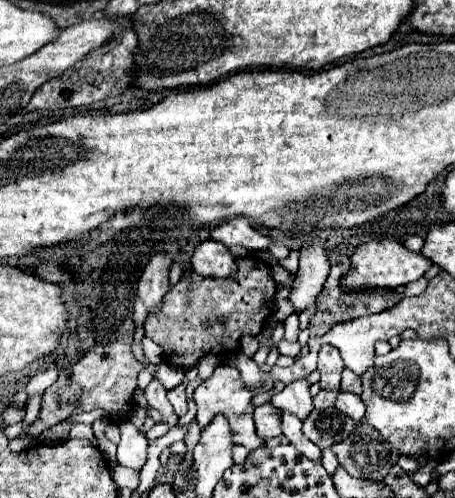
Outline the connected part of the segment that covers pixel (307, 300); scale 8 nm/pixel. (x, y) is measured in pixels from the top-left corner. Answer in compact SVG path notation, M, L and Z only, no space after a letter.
M314 243L310 247L300 249L300 269L294 275L294 283L288 297L294 307L294 313L302 313L308 307L316 305L316 299L326 283L328 271L328 253L322 245Z

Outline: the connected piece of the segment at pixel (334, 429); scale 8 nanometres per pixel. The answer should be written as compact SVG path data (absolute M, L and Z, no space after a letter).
M336 407L326 411L312 411L310 417L304 421L304 435L316 443L320 449L326 449L338 441L344 441L356 429L356 421L348 419Z

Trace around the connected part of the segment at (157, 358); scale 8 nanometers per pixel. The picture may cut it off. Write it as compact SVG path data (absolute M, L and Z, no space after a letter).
M144 337L144 355L146 355L146 359L148 359L150 363L160 363L164 353L162 353L162 349L160 349L152 339Z

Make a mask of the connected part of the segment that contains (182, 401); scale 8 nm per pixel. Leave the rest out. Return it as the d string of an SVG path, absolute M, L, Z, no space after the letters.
M182 383L182 385L178 385L176 389L172 389L172 391L168 391L168 399L170 399L170 403L172 403L172 407L174 407L174 411L176 411L176 415L178 417L182 417L182 415L186 415L186 411L188 411L188 405L186 405L186 385Z

